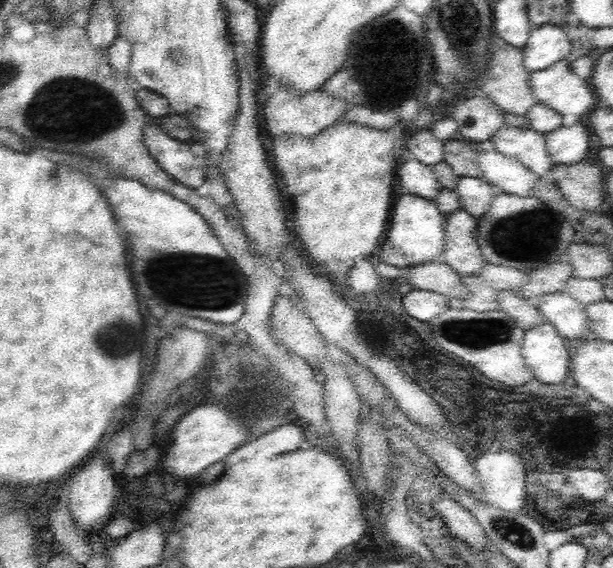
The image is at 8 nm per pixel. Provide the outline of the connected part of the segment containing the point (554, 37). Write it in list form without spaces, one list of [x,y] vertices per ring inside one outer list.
[[[540,26],[532,30],[524,50],[526,68],[534,74],[554,66],[556,62],[566,60],[570,54],[570,36],[562,26]]]

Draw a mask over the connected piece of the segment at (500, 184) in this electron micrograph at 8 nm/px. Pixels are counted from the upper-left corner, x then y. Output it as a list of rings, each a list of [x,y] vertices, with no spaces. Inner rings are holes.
[[[480,152],[478,166],[482,170],[482,182],[492,184],[498,196],[512,194],[520,198],[534,196],[536,186],[544,180],[538,178],[532,170],[528,170],[516,158],[506,158],[498,152]]]

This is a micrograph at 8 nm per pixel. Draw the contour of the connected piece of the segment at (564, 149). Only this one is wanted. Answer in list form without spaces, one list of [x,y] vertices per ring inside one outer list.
[[[576,122],[574,126],[566,128],[560,126],[554,132],[546,134],[546,148],[552,158],[552,164],[574,164],[580,162],[590,146],[588,140],[594,140],[592,130],[588,126]]]

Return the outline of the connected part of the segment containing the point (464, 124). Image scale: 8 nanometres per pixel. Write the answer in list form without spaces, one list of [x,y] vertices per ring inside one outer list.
[[[474,92],[474,98],[460,98],[458,102],[450,104],[448,114],[458,122],[466,142],[488,142],[506,126],[504,110],[478,92]]]

